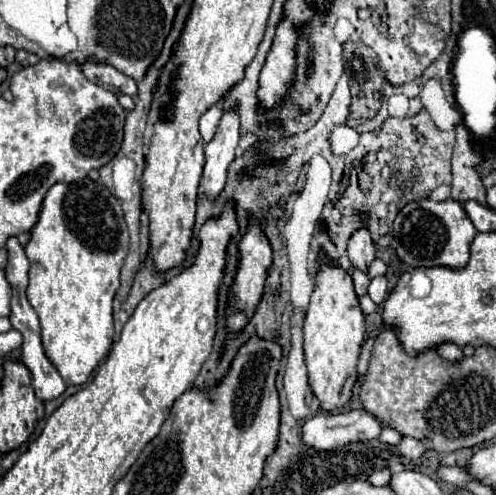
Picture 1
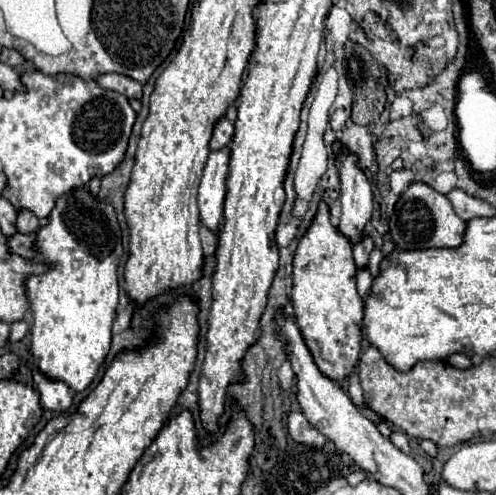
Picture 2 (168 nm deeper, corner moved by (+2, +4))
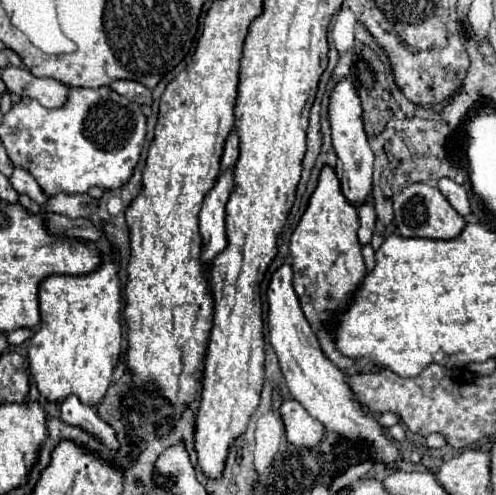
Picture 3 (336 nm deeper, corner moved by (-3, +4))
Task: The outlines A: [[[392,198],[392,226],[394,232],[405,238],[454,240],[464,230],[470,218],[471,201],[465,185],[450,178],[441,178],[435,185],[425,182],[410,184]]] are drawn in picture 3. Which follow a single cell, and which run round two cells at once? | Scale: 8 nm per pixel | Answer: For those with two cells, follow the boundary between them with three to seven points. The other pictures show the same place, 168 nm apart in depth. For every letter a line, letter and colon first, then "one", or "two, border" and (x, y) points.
A: two, border (436, 184), (447, 201), (466, 219)

